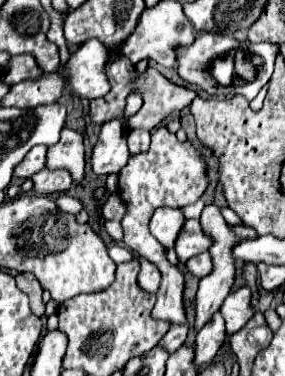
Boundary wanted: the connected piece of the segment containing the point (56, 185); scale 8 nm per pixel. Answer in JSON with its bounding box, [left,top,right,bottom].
[32,168,74,194]

